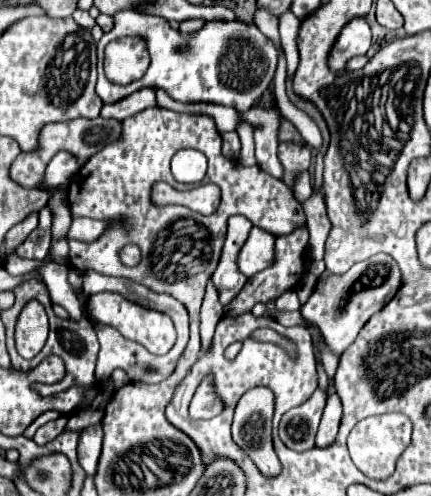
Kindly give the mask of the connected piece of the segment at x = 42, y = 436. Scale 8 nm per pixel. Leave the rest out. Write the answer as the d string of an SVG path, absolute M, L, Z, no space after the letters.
M61 415L59 419L49 421L49 423L45 423L45 425L41 425L41 427L37 429L37 433L35 433L35 437L33 437L33 439L35 439L39 445L45 445L45 443L53 441L53 439L55 439L63 429L65 429L67 421L69 421L69 415Z

